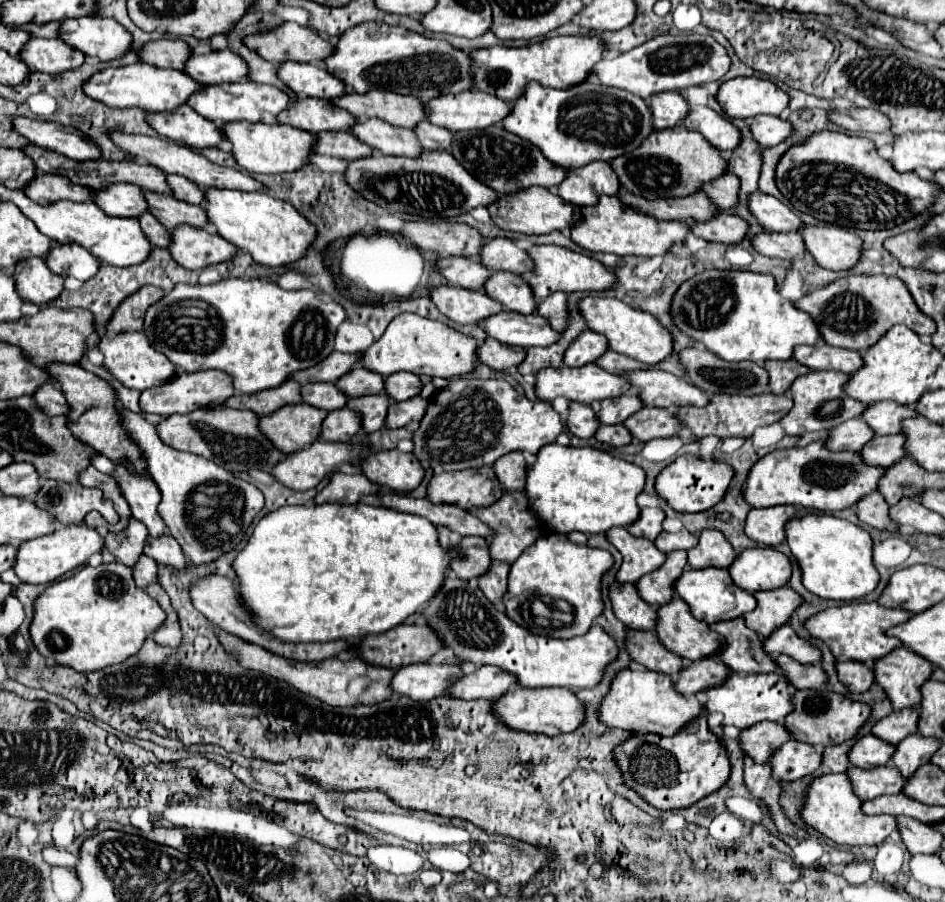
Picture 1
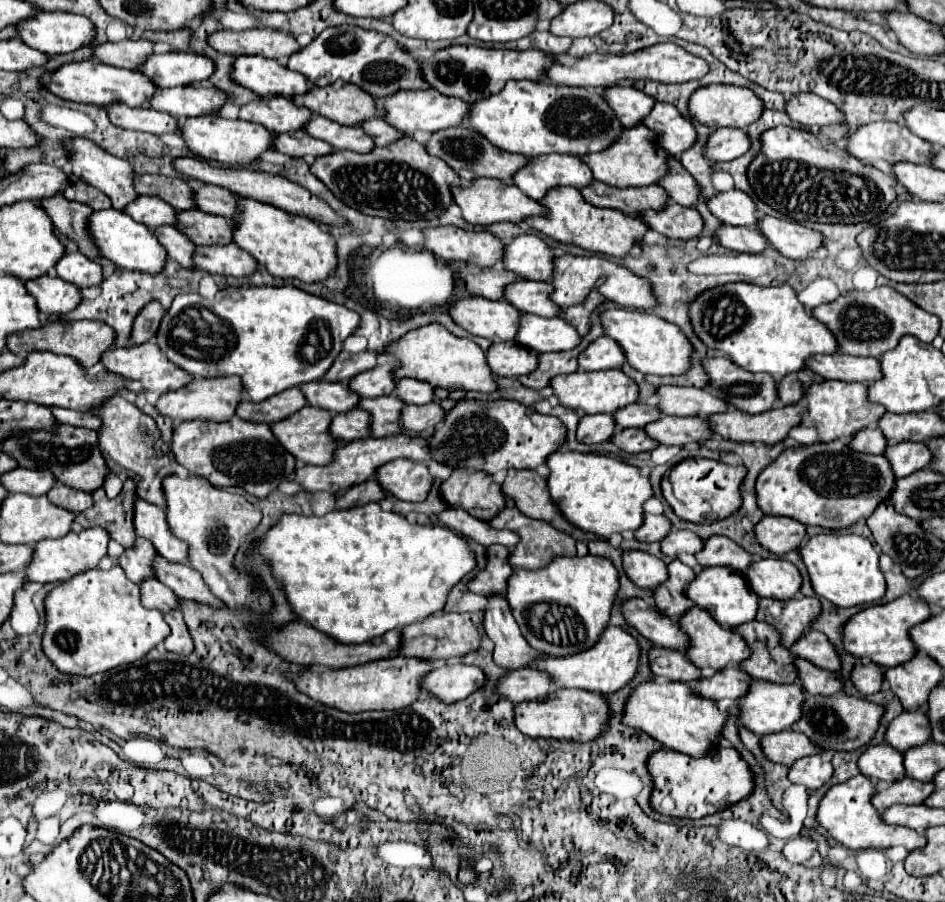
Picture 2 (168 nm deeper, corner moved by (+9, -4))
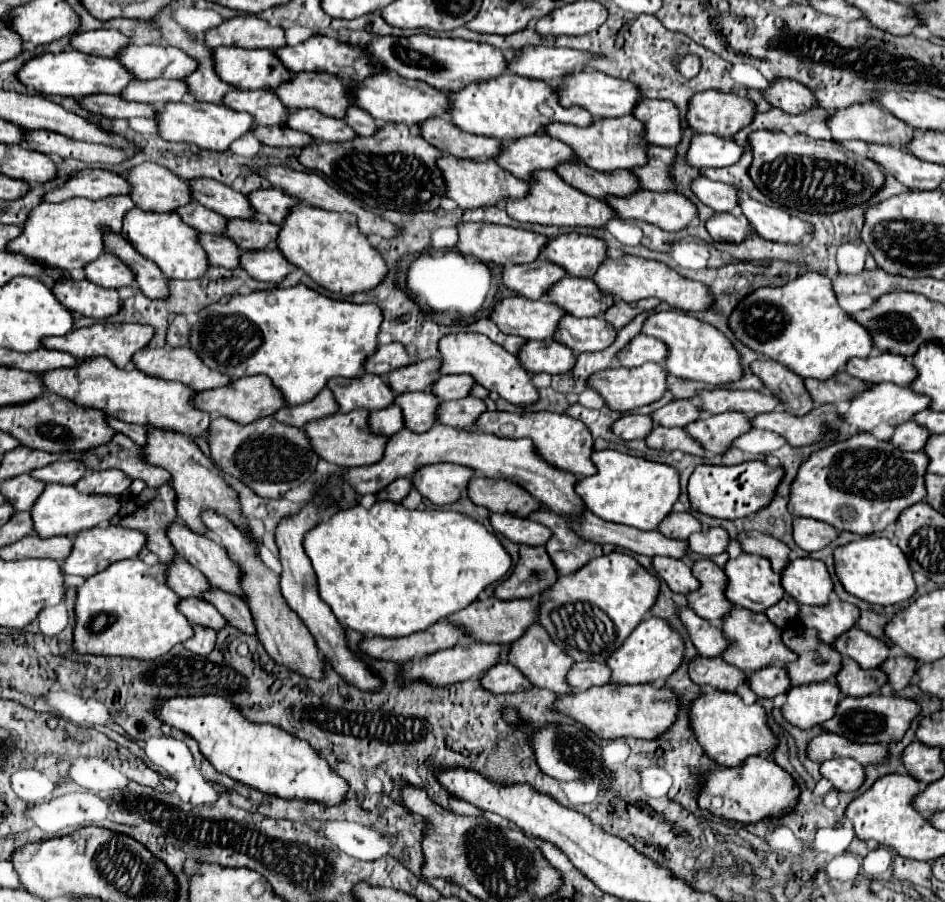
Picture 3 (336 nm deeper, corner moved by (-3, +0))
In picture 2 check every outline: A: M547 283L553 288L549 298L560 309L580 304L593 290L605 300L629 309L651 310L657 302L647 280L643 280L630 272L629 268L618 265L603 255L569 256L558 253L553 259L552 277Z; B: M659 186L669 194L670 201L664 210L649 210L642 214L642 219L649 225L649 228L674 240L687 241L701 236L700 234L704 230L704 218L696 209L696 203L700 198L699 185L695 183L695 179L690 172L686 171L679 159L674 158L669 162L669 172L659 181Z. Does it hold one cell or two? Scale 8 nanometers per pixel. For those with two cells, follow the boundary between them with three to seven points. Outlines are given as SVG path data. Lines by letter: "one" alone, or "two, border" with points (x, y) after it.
A: one
B: two, border (670, 201), (683, 205), (695, 207)

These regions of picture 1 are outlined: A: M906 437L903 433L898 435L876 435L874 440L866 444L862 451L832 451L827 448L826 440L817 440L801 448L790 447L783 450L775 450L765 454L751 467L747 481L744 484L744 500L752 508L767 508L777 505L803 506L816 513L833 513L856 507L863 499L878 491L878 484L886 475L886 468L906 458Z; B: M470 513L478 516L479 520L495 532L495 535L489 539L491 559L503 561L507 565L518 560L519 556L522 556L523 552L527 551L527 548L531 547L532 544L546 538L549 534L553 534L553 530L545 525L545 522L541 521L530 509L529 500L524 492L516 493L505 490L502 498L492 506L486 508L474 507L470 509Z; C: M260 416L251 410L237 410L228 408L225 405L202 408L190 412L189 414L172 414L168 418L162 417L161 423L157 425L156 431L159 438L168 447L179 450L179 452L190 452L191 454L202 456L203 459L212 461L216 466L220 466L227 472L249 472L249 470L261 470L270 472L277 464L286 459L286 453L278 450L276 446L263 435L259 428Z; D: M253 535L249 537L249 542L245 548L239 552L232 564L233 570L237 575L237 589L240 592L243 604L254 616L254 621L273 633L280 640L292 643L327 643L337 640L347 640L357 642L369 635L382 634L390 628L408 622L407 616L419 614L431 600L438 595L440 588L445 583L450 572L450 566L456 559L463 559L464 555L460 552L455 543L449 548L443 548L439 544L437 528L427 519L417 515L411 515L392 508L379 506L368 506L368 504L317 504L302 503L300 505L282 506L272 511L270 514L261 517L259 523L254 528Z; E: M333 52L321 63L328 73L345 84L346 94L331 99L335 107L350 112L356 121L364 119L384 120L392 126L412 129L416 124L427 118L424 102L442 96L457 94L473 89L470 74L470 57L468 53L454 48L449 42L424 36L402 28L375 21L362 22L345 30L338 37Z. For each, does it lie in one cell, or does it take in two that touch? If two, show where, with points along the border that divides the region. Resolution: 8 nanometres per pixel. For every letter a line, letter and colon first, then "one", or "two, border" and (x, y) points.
A: two, border (860, 452), (859, 454), (867, 463), (881, 464), (885, 468)
B: one
C: one
D: one
E: two, border (347, 90), (364, 92), (371, 88), (382, 88), (396, 93), (414, 95), (423, 103)

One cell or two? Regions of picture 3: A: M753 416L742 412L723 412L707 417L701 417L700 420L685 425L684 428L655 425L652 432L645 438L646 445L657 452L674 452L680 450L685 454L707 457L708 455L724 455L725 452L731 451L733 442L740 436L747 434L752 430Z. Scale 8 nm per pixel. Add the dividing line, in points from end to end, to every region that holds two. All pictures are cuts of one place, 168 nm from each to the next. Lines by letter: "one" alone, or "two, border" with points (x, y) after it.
A: two, border (684, 428), (696, 440), (708, 454)

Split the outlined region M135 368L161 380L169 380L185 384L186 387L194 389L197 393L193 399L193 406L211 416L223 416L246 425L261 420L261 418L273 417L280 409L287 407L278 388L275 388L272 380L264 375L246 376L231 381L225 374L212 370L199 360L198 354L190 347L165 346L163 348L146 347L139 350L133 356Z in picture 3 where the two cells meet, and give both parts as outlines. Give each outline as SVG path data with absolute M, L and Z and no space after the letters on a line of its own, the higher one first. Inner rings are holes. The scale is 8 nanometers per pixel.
M169 345L153 349L146 347L133 356L133 363L135 368L144 372L144 374L148 374L148 376L160 378L161 380L180 382L185 384L186 387L194 389L196 393L213 390L231 382L231 378L226 377L225 374L207 368L206 364L199 360L198 354L191 350L190 347L173 347Z
M254 375L238 378L225 386L197 393L193 399L193 406L211 416L223 416L223 418L246 425L261 420L261 418L273 417L276 412L287 407L288 404L270 378L264 375Z

